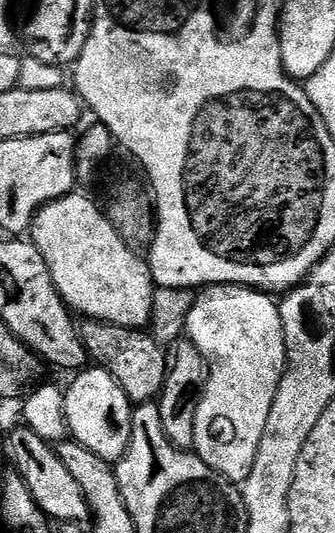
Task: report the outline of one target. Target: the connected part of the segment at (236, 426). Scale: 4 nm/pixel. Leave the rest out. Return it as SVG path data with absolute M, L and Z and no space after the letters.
M210 286L201 289L190 308L186 337L208 365L200 400L196 403L194 453L210 464L214 472L234 483L243 484L250 476L250 468L254 468L254 456L258 456L258 444L262 440L262 432L266 432L266 420L270 420L270 408L288 356L277 299L271 293L254 290L251 286Z

